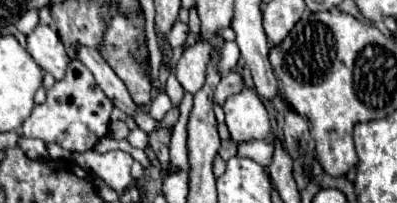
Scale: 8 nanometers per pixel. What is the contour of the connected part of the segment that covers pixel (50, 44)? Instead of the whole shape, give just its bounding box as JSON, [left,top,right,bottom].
[27,25,69,79]

